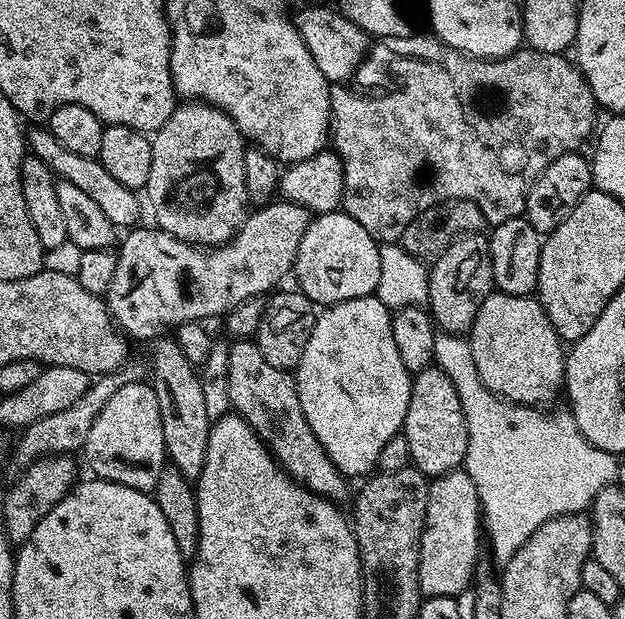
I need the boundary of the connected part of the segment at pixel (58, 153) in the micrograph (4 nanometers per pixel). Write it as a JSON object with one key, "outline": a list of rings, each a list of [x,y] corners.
{"outline":[[[45,127],[35,128],[38,129],[32,134],[29,133],[28,136],[29,151],[36,158],[40,158],[40,162],[44,162],[44,166],[51,168],[57,179],[72,182],[72,186],[84,190],[84,194],[88,194],[88,198],[92,198],[92,202],[96,202],[96,206],[100,206],[100,210],[104,210],[104,214],[108,214],[110,221],[119,229],[129,230],[139,223],[138,215],[141,214],[142,208],[144,212],[144,204],[135,189],[116,182],[116,178],[112,178],[112,174],[108,174],[108,170],[104,170],[104,166],[98,159],[72,154],[72,150],[60,146],[60,142]]]}

